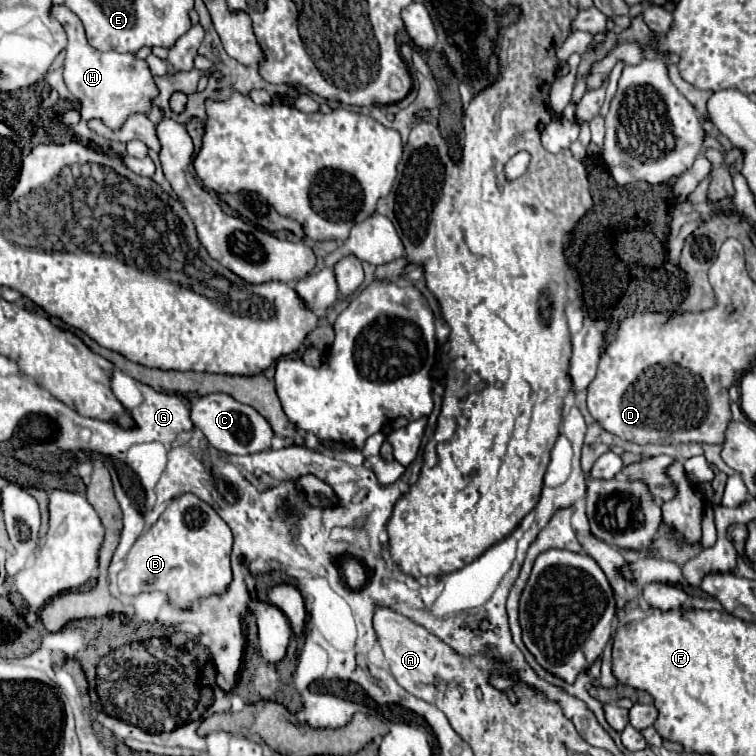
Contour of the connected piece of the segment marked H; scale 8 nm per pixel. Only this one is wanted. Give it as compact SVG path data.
M52 5L50 17L58 19L60 25L64 27L68 35L68 45L66 45L66 61L64 61L64 81L70 93L82 103L80 113L82 117L88 119L102 119L106 125L112 129L118 129L122 121L130 113L146 113L150 109L152 97L158 93L152 73L148 71L146 63L140 59L134 59L132 55L122 55L122 53L100 53L94 47L88 45L82 23L66 5Z

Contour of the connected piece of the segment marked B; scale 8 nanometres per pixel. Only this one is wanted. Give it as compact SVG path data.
M182 493L172 499L172 503L164 509L158 521L136 539L126 557L126 567L118 573L118 589L128 595L136 595L142 591L164 591L168 593L174 605L190 607L190 603L196 601L198 597L222 593L226 589L232 577L230 549L232 549L232 531L222 521L222 517L196 495Z

